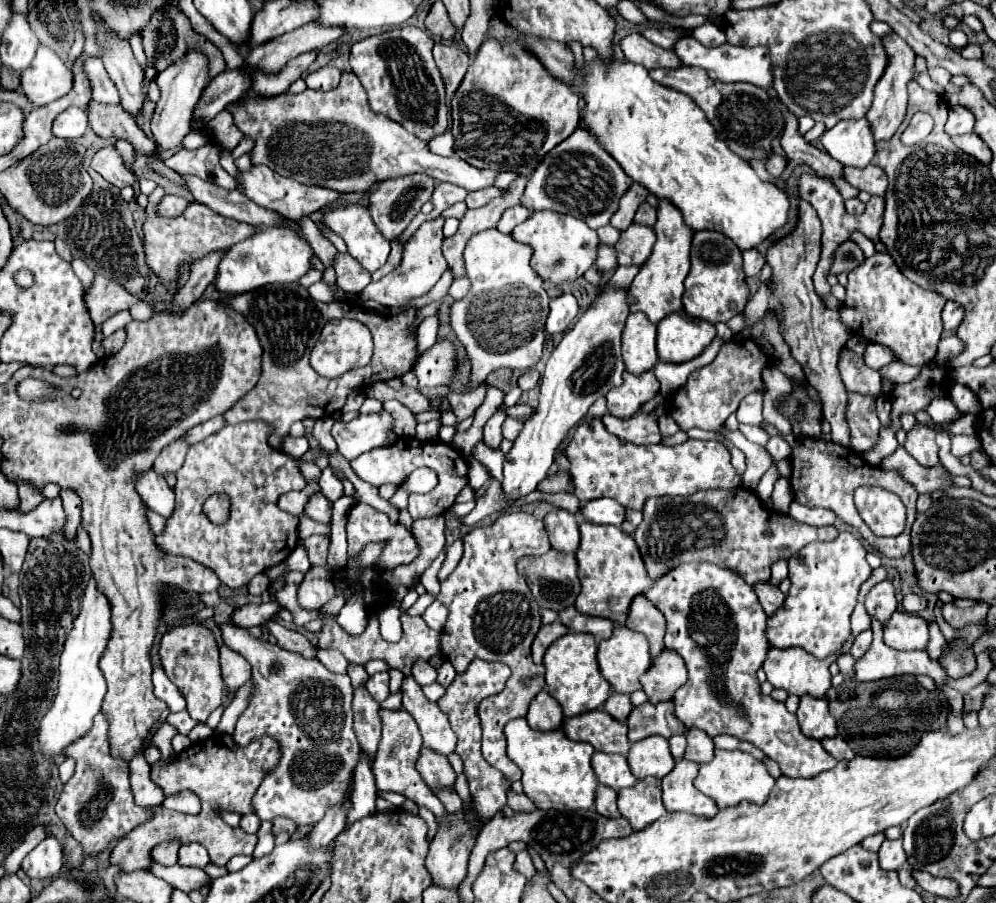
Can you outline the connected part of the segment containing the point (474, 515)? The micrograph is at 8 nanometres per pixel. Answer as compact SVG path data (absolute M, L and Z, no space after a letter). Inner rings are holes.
M492 479L490 481L490 487L486 491L488 491L486 495L482 495L482 497L476 499L474 511L470 515L462 517L462 521L464 521L466 527L478 525L484 517L492 517L494 513L498 513L498 511L502 511L506 507L508 501L506 501L506 497L502 493L502 487L500 487L500 481L498 479Z

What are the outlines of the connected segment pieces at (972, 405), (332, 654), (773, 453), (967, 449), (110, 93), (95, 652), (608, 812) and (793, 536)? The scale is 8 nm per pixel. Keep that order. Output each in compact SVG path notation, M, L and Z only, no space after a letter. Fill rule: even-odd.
M952 383L952 385L948 387L948 395L950 395L952 403L956 403L962 413L976 415L976 413L980 411L980 403L978 403L976 395L974 395L968 387L964 387L964 385L960 385L960 383Z
M318 649L316 657L318 657L330 671L338 674L346 674L348 661L346 661L346 657L344 657L340 651L334 651L334 649Z
M770 437L768 443L764 445L764 449L766 449L768 455L774 459L774 463L780 461L780 459L788 459L790 453L792 453L790 445L788 445L782 437Z
M954 435L952 437L952 453L956 457L968 455L976 449L980 449L980 439L976 435Z
M86 55L82 61L82 69L92 85L92 99L98 103L120 103L120 97L116 93L116 85L112 85L100 57Z
M92 575L84 589L80 613L64 643L64 651L60 657L60 681L58 681L58 693L56 693L54 705L46 713L46 717L40 721L40 727L38 727L38 743L40 743L40 749L48 757L60 755L64 747L68 747L70 743L86 735L92 727L94 715L102 707L102 699L106 695L106 681L98 663L104 655L106 643L112 633L110 611L112 611L112 605L104 597L104 593L98 591L96 579Z
M598 785L596 791L596 811L608 819L618 819L620 811L616 807L616 791L606 787L606 785Z
M710 489L688 497L652 497L644 505L644 521L634 533L634 541L652 579L662 577L678 563L708 561L728 567L744 577L748 585L770 579L770 565L784 557L790 559L812 541L830 541L838 535L836 527L812 527L794 521L790 515L766 509L750 489Z

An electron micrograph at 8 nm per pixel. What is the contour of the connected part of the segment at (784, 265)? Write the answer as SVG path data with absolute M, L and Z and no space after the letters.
M800 199L798 205L798 223L794 231L778 241L774 241L768 247L766 261L772 267L772 277L776 281L776 293L774 297L784 305L782 309L782 335L786 343L792 349L794 359L804 367L806 379L812 387L818 389L820 399L822 399L822 413L824 419L830 421L832 425L832 441L844 447L850 447L850 429L846 423L846 403L848 403L848 393L844 391L844 401L842 401L842 387L844 383L840 381L838 373L838 351L840 347L850 339L848 327L840 321L838 309L824 309L820 303L820 297L814 293L812 285L812 275L816 271L816 263L820 259L820 237L822 237L822 227L816 211L808 201Z

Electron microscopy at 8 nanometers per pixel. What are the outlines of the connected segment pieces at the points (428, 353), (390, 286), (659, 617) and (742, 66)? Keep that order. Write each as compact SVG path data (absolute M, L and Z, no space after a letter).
M442 337L430 349L426 349L414 367L420 387L450 385L456 375L456 345L452 339Z
M438 217L438 219L434 219L434 221L424 223L424 225L414 233L414 237L408 241L408 245L406 245L406 249L404 249L402 263L400 263L392 273L388 273L386 277L382 277L380 281L370 283L370 285L360 293L360 297L362 297L362 299L378 301L378 303L384 305L384 307L402 307L402 305L406 305L410 299L426 295L426 293L436 285L436 281L440 279L440 275L448 269L446 259L444 259L444 255L442 255L442 241L444 241L442 225L444 225L444 217Z
M638 595L632 601L626 627L646 635L652 657L658 657L664 651L664 633L666 633L664 615L654 605L650 605L650 601L644 595Z
M688 35L676 41L674 53L680 57L682 63L692 65L692 67L702 67L714 81L724 81L724 83L746 81L762 89L772 87L772 63L770 63L768 47L734 47L728 43L720 47L704 47L694 37Z

